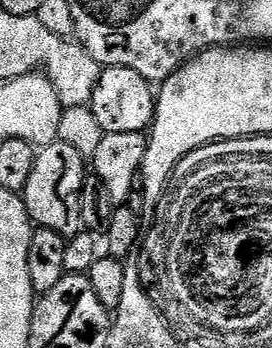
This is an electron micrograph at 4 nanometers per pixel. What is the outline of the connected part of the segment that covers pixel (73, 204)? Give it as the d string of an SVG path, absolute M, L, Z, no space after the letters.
M55 141L41 148L24 192L30 218L39 228L47 227L61 235L73 237L95 226L94 195L86 184L86 171L88 175L87 156L72 145Z

